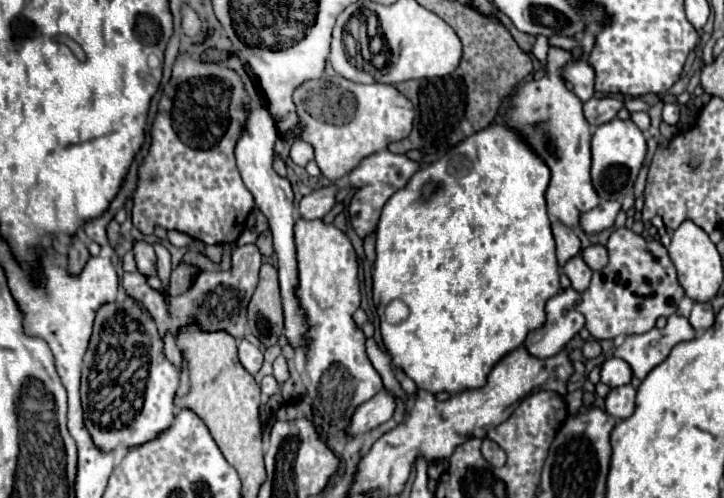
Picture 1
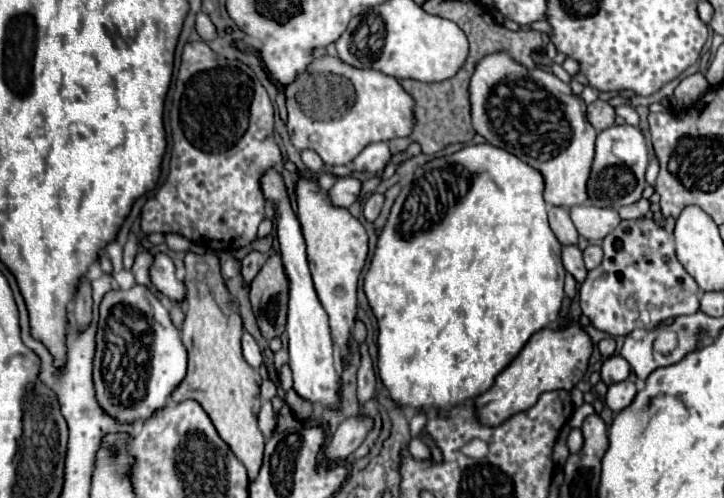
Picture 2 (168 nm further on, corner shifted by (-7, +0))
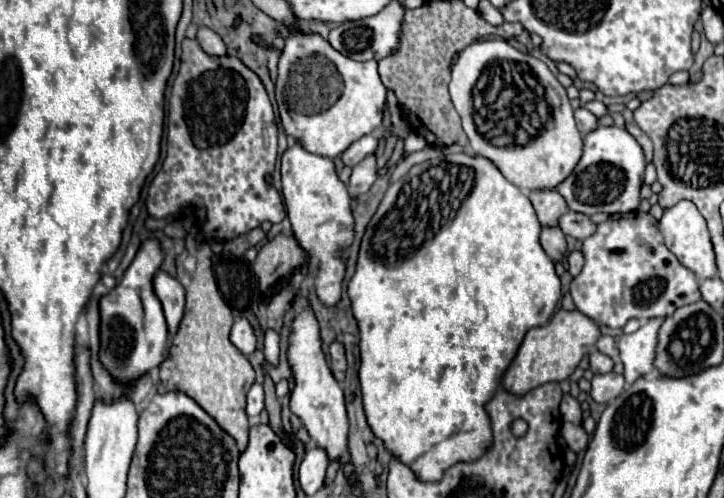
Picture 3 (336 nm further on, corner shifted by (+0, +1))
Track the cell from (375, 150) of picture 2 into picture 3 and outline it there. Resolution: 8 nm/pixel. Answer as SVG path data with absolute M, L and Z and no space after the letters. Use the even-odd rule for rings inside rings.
M368 134L368 136L362 136L360 140L356 140L344 154L342 154L342 162L346 166L354 166L358 164L360 160L364 160L368 154L374 154L378 148L378 138Z

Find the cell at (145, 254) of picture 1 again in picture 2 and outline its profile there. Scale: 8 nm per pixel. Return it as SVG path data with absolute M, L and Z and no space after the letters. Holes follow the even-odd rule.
M159 253L155 257L155 263L149 269L149 275L151 275L153 287L159 293L163 293L171 303L183 303L185 301L185 283L177 281L175 265L165 253Z

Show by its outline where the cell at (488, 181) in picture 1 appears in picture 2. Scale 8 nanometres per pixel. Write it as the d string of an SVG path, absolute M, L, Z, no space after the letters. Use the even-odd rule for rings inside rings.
M489 143L467 145L449 157L437 157L419 167L409 183L403 185L399 197L391 207L391 215L379 235L377 249L371 259L371 267L363 279L363 289L371 311L379 325L377 335L377 369L383 385L391 393L391 399L401 407L413 409L435 409L443 413L447 407L455 407L467 399L475 399L495 383L495 377L517 357L529 337L547 325L555 323L563 303L563 277L565 269L561 263L561 243L547 221L547 205L543 199L543 177L539 171L519 161L515 155L493 147Z

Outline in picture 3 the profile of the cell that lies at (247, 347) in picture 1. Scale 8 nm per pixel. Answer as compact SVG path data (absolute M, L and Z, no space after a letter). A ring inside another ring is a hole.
M238 318L234 322L232 332L230 332L230 340L244 356L250 356L256 348L256 336L254 336L254 330L246 318Z

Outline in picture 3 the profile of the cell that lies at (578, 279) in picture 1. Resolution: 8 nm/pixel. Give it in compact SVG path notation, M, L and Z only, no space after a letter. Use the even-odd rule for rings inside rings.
M542 228L540 244L554 262L564 262L568 254L568 246L566 246L566 236L560 228Z

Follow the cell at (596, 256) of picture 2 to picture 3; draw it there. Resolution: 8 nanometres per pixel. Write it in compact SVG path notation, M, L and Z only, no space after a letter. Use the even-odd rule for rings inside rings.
M580 250L570 252L570 256L568 256L568 272L572 276L578 276L580 270L582 270L582 266L584 266L584 254Z

